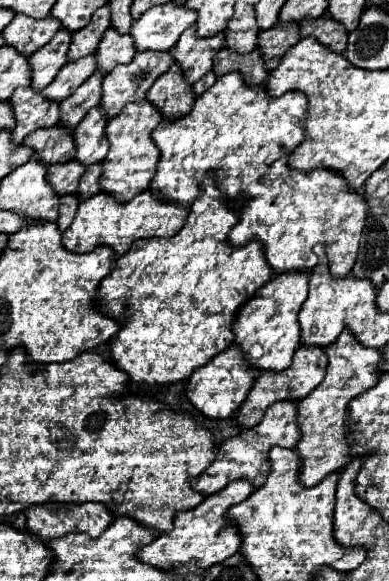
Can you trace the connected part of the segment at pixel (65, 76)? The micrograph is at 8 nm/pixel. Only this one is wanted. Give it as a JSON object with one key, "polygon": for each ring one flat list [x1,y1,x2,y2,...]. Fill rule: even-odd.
{"polygon":[[96,52,76,62,68,62,56,78,42,90,42,94,50,100,64,100,68,98,92,72,96,70]]}

